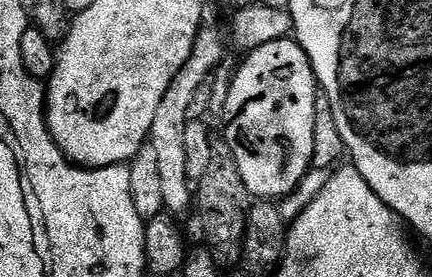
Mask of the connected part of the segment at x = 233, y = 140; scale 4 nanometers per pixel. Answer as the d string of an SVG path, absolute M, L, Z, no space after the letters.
M293 39L267 43L252 50L246 57L249 58L240 62L233 75L229 93L223 97L226 111L233 113L233 118L225 125L224 144L233 154L237 174L249 194L257 199L278 199L287 196L313 165L314 121L319 108L317 77L309 57Z

